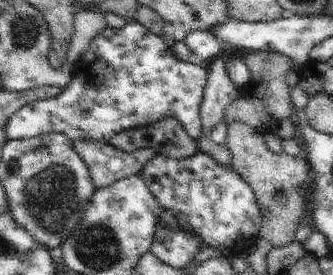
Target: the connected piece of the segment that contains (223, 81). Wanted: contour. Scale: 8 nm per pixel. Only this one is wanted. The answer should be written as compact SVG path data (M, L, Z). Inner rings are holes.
M223 45L218 58L211 62L200 109L202 135L208 136L214 131L214 127L224 118L224 107L228 107L240 95L240 90L225 76L226 61L230 57L242 58L244 53L244 49L232 49L228 45Z

